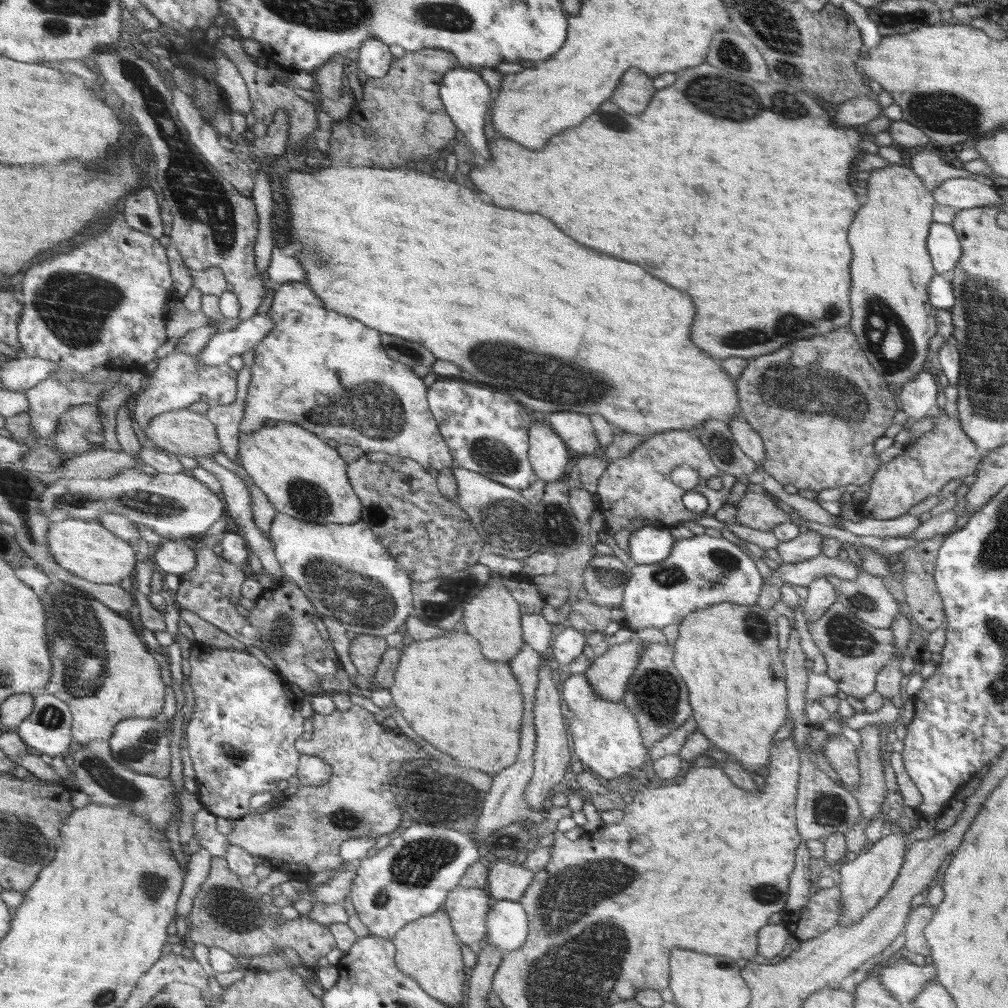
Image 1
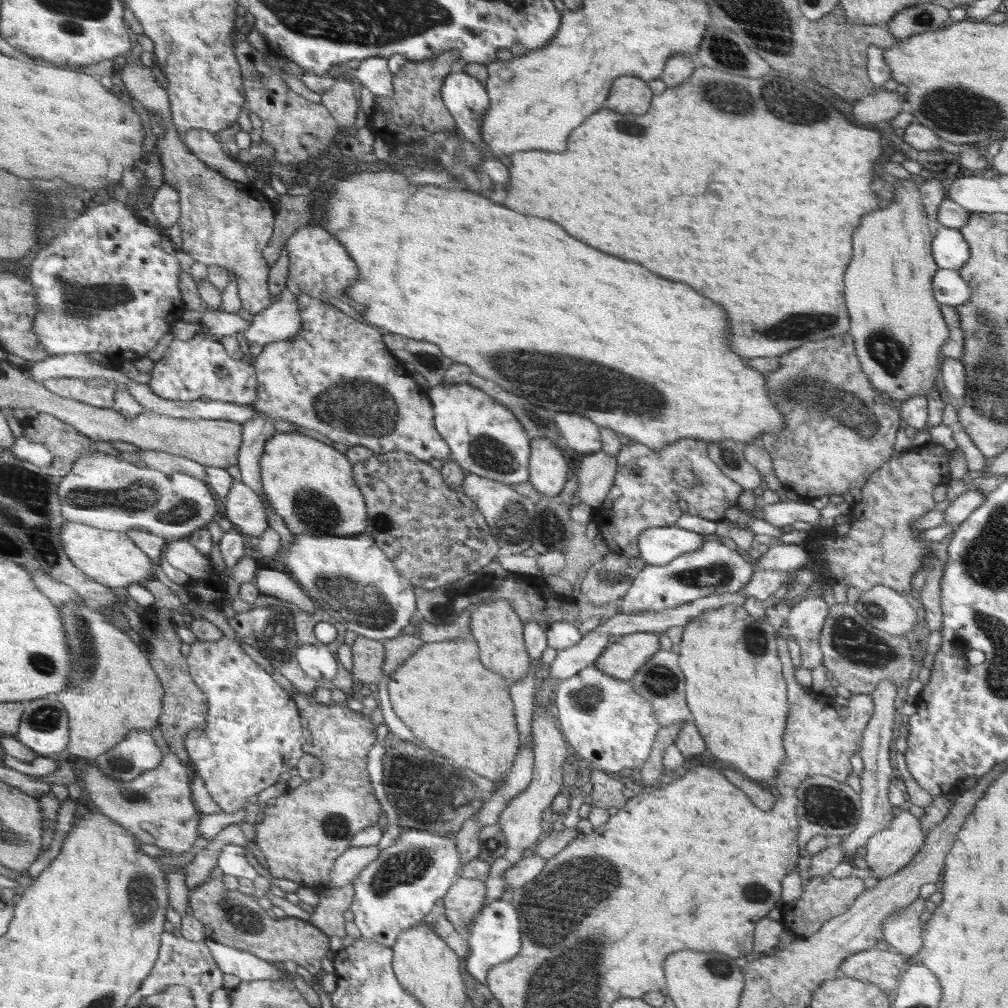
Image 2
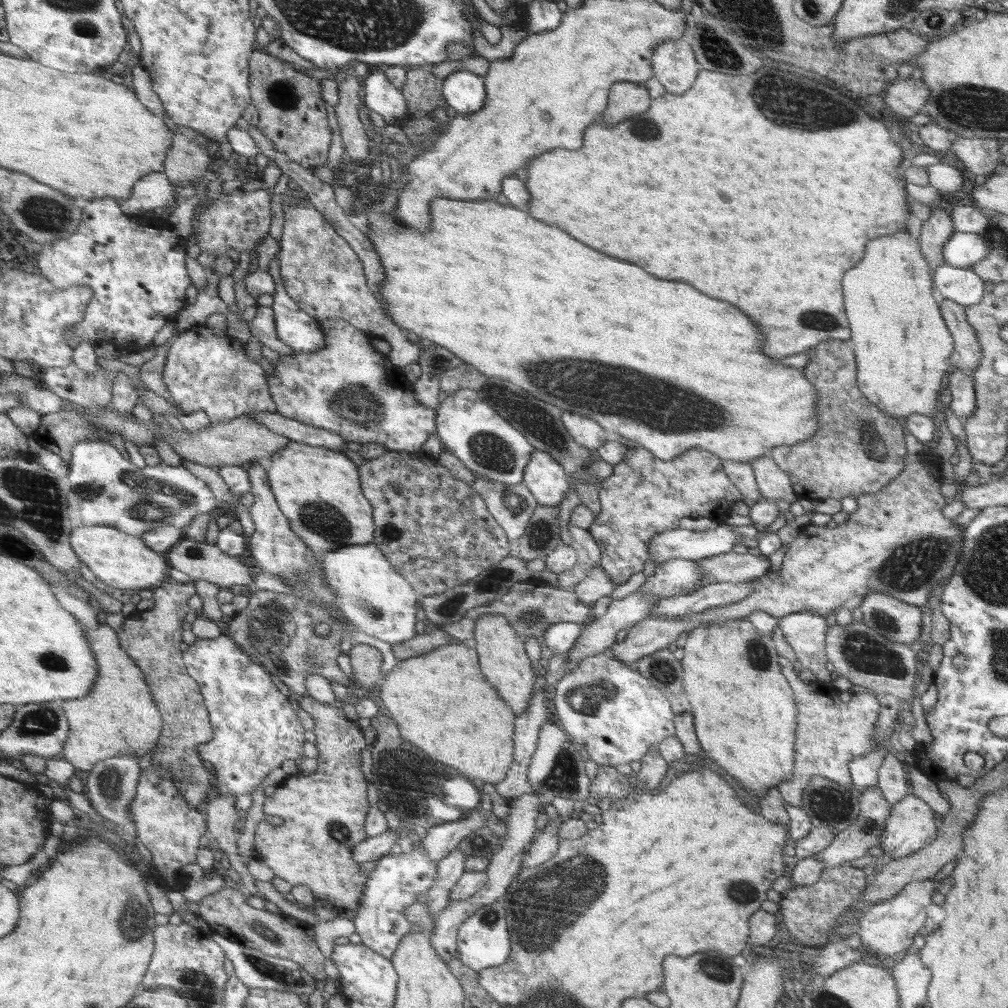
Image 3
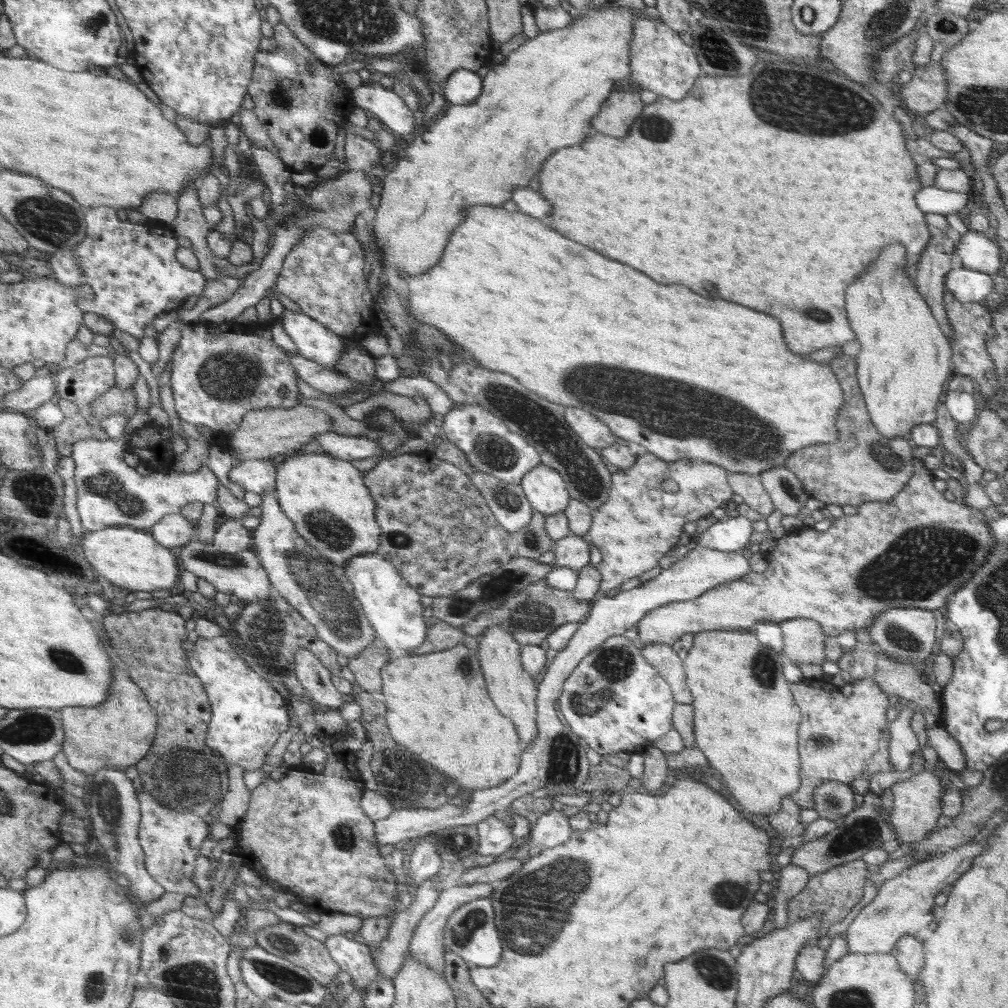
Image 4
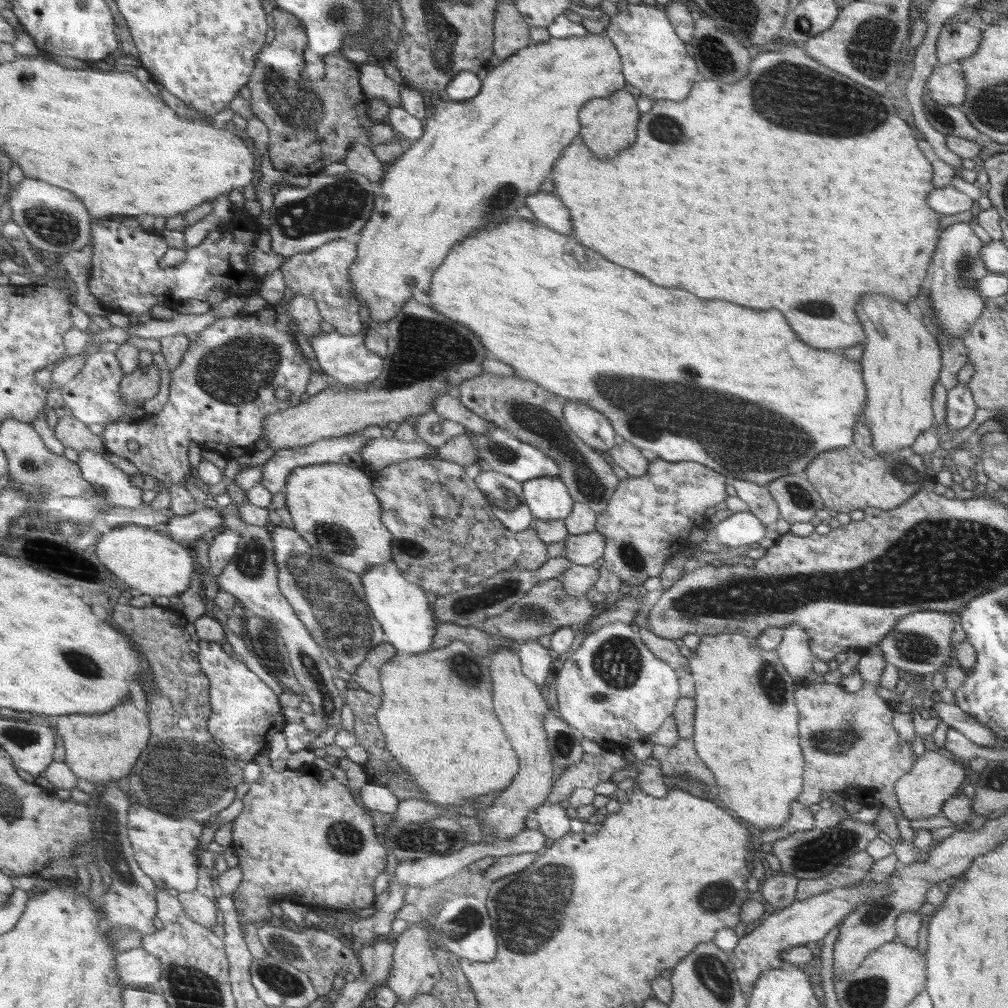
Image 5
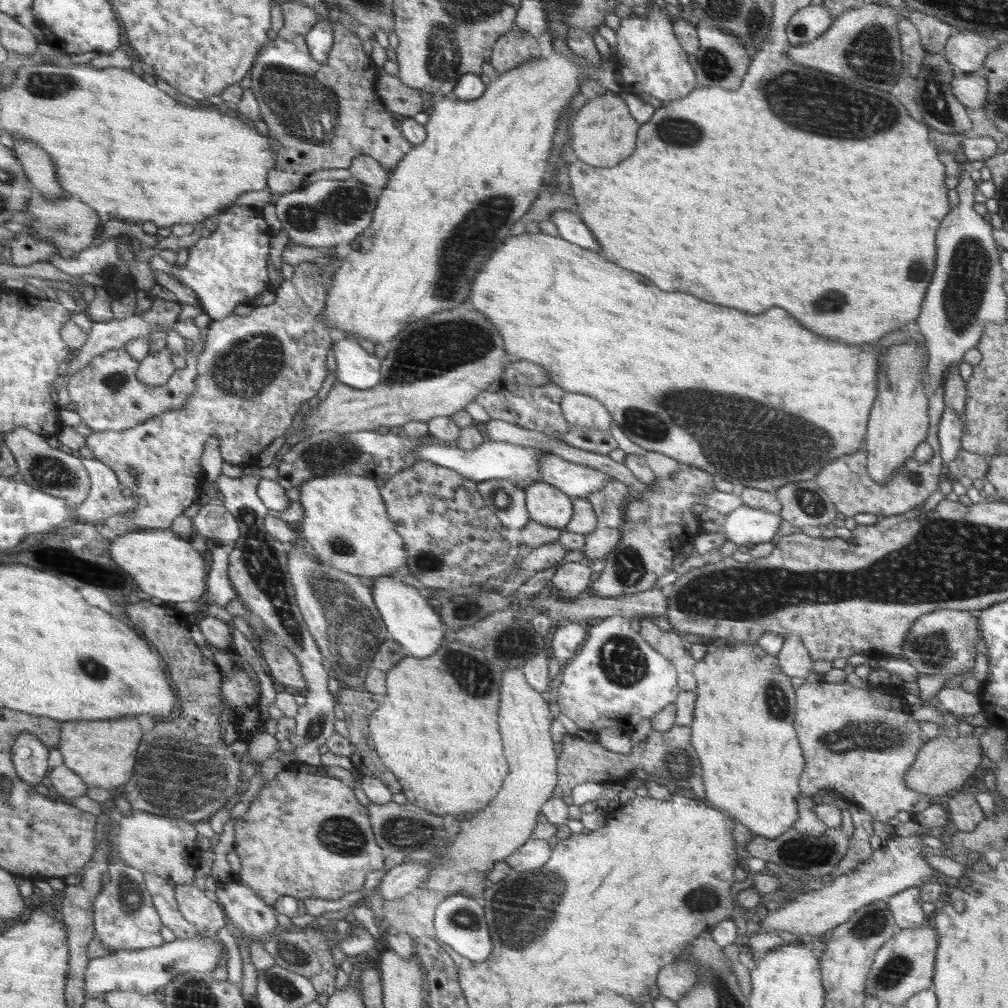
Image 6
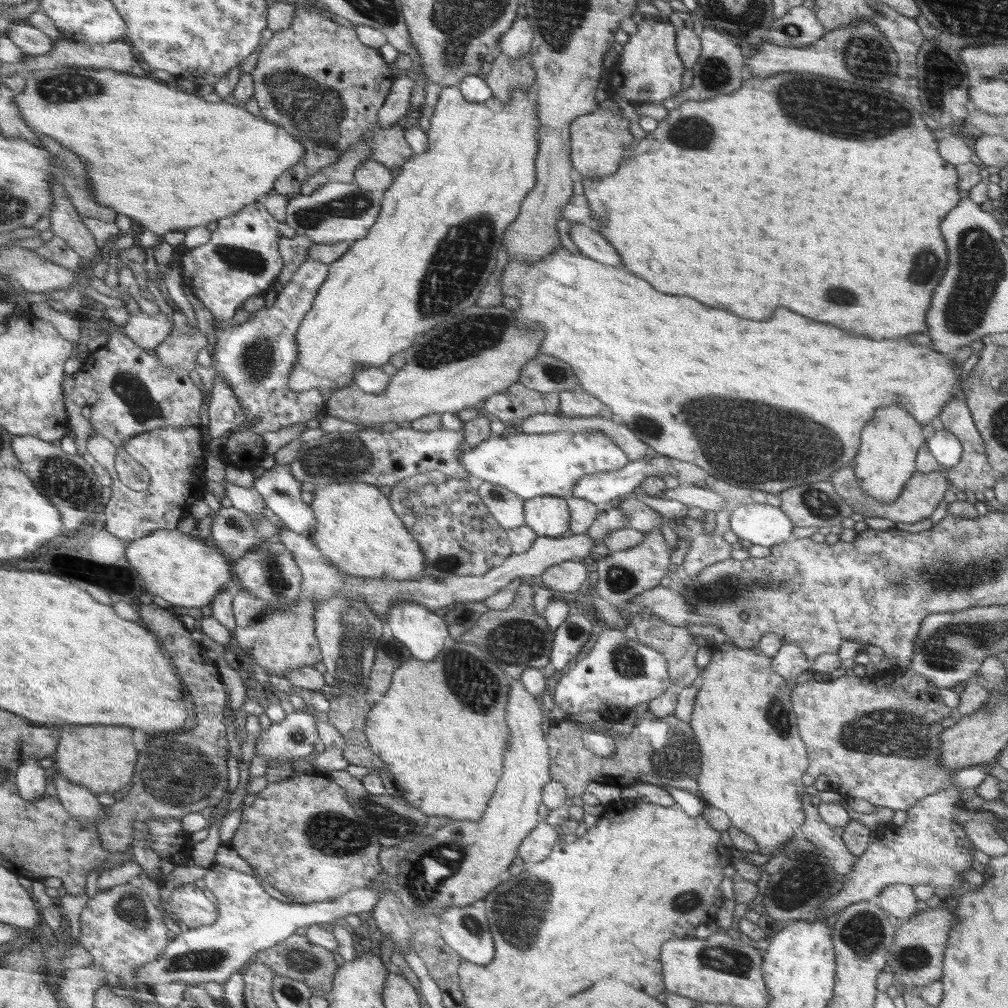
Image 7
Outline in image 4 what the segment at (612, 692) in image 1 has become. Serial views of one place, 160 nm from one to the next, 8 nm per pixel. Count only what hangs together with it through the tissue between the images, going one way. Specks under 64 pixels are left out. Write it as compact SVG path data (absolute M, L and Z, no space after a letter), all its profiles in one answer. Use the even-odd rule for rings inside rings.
M914 457L913 475L908 483L905 484L904 490L900 491L894 498L887 501L874 501L869 503L862 503L857 506L857 513L850 516L842 515L835 519L833 524L825 532L820 532L816 529L798 529L787 533L782 538L776 540L776 547L773 551L767 552L766 559L768 562L767 569L762 573L750 571L746 576L733 580L732 582L725 582L711 588L701 594L694 600L682 600L680 602L671 602L670 604L663 604L654 610L646 613L641 622L637 625L638 635L636 642L643 646L646 644L664 643L677 644L683 634L699 633L702 631L731 631L734 629L752 630L756 624L762 621L768 622L784 622L795 618L816 619L823 628L826 636L842 636L842 632L851 630L856 632L857 628L867 628L873 623L873 618L881 612L888 611L891 608L923 608L929 611L940 611L946 604L947 600L964 584L964 580L968 580L972 576L972 572L976 568L986 564L986 560L990 558L990 551L995 543L991 532L989 532L988 517L982 513L981 509L970 508L963 503L962 500L948 501L943 492L939 492L934 488L933 482L935 478L933 473L924 467L922 461L918 457Z

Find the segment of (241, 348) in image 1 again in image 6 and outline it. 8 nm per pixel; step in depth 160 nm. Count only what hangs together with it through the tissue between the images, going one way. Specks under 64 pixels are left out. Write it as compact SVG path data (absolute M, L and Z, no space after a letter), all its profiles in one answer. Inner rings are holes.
M338 340L333 344L336 382L357 389L376 386L381 379L381 361L366 352L355 340Z

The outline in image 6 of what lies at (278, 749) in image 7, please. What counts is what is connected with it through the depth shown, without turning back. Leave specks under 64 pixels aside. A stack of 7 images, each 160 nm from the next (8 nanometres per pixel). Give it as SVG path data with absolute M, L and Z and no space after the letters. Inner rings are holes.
M248 468L240 478L230 478L224 474L217 476L215 484L224 495L223 505L233 514L240 529L240 536L234 542L234 548L229 554L227 575L245 607L281 639L281 643L293 653L300 665L300 672L305 680L306 703L299 707L294 717L297 726L295 737L289 737L288 740L296 746L294 753L298 761L306 765L319 766L321 754L318 748L335 733L336 701L328 689L328 678L331 673L324 669L323 655L297 607L294 587L288 572L288 548L277 538L270 536L264 528L264 518L269 509L264 506L257 494L261 478L257 468Z

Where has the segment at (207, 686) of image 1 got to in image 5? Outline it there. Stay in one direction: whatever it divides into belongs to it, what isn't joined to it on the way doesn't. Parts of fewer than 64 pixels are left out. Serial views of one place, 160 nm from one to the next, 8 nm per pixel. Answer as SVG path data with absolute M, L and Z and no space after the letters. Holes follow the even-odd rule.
M201 640L200 647L199 660L202 668L206 668L205 675L210 676L209 700L214 700L214 716L210 716L210 732L214 732L214 740L219 740L222 746L230 748L243 765L253 762L254 758L268 746L268 742L272 742L272 734L284 731L281 702L278 702L276 694L254 672L250 672L240 660L236 660L234 655L228 656L226 652L222 652L218 642Z

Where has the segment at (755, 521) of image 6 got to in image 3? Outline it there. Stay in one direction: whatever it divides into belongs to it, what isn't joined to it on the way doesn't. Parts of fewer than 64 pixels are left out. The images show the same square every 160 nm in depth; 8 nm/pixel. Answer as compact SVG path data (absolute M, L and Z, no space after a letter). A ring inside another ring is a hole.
M719 521L716 529L694 531L678 527L669 531L662 531L660 535L656 535L649 542L649 552L654 563L666 563L668 560L678 558L698 561L732 551L732 547L736 546L736 544L743 544L747 548L754 548L759 545L759 539L741 536L739 532L729 528L729 525L724 525L723 521Z

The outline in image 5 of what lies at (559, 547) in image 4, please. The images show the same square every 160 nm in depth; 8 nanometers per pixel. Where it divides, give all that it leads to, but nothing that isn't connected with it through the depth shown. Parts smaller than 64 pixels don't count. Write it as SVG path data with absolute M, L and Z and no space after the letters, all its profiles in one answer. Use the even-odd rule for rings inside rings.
M594 530L586 534L569 535L564 540L566 545L565 558L572 565L596 565L604 555L605 536Z

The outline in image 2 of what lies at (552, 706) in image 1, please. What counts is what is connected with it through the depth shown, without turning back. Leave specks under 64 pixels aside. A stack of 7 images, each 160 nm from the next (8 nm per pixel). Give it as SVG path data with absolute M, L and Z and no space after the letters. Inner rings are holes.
M536 709L533 711L533 721L531 724L531 736L533 736L533 754L534 754L534 770L532 770L532 780L528 787L520 792L516 798L512 798L510 803L504 807L504 810L500 813L497 825L502 828L504 838L507 841L507 851L497 858L489 869L488 876L485 880L486 885L486 897L484 897L484 905L482 909L486 908L488 904L496 902L503 897L508 896L508 886L503 879L503 876L509 868L513 868L513 864L516 864L522 859L524 850L534 844L542 830L540 830L540 816L544 810L550 807L554 796L560 792L560 786L562 786L562 765L566 761L566 744L562 740L562 733L556 728L556 722L554 722L554 715L548 709Z

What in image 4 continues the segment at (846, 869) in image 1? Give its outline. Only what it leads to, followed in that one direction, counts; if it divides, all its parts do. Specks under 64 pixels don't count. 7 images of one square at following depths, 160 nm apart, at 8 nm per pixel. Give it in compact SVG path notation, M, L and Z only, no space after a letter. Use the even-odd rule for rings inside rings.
M924 770L899 784L894 783L890 790L893 796L893 807L889 811L889 825L896 833L897 841L903 848L907 848L909 842L922 841L922 838L936 826L936 822L940 818L940 796L942 796L944 788L932 772Z

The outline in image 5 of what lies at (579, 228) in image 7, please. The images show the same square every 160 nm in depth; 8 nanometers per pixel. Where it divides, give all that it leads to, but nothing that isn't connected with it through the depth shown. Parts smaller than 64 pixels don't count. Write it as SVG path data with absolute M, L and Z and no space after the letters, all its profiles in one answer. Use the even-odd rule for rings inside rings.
M537 192L526 199L526 206L532 211L538 222L556 232L572 236L570 211L553 193Z

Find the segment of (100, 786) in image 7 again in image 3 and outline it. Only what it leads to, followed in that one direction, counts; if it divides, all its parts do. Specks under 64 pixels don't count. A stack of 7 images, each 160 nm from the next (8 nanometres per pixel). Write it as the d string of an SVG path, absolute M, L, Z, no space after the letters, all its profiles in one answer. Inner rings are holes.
M102 622L97 629L86 627L87 637L100 667L100 676L86 698L65 701L71 735L63 751L65 760L78 769L92 771L102 760L118 756L143 757L159 746L165 717L157 705L147 674L124 647L118 632Z

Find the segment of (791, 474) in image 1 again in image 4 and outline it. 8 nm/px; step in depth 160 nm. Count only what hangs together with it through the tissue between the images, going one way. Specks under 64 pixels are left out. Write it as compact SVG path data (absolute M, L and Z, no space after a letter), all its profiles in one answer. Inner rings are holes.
M841 348L836 350L838 356L834 356L827 364L836 373L845 395L845 403L837 418L839 437L832 442L814 444L793 452L783 466L798 477L812 498L826 505L858 506L890 500L904 490L913 475L912 446L906 442L906 437L887 439L877 431L857 380L856 359L846 355Z

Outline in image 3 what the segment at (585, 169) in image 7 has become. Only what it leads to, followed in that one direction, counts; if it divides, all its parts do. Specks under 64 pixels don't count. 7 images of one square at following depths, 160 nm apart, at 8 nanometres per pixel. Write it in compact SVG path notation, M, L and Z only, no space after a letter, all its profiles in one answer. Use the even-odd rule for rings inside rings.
M618 81L614 88L609 90L608 106L604 110L600 120L607 125L615 125L628 116L646 112L652 103L650 92L641 83L630 81Z

